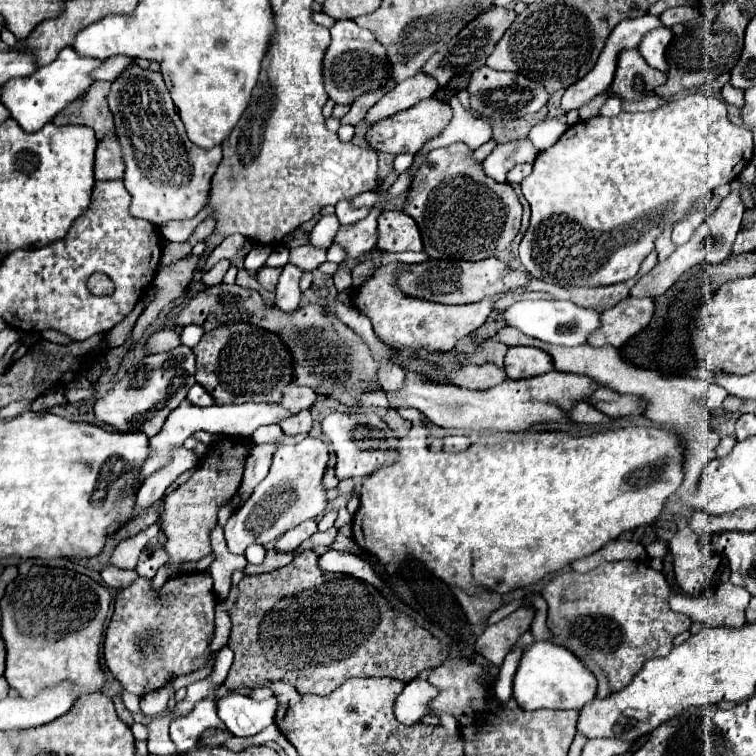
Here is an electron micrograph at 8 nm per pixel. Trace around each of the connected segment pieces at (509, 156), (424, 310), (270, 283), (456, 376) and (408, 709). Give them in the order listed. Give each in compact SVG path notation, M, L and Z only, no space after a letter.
M528 139L522 141L510 141L496 145L496 149L486 157L482 163L484 173L492 177L498 183L506 181L506 173L516 165L516 163L532 163L536 159L536 151Z
M388 263L384 267L378 267L360 287L352 289L352 305L372 321L374 333L396 351L410 349L412 355L420 353L420 349L426 349L430 353L450 351L458 339L470 335L488 319L492 305L498 299L488 297L472 305L442 305L402 295L398 287L398 277L406 267L410 265Z
M264 267L264 269L260 269L260 273L258 273L258 283L260 283L266 291L274 291L280 273L282 273L282 267Z
M468 365L448 371L446 379L454 385L466 385L468 389L488 389L492 385L502 383L506 379L506 373L496 365L482 365L482 367Z
M420 677L412 679L410 683L406 683L404 691L398 695L394 703L396 719L404 725L418 723L422 717L430 715L430 703L432 699L436 699L438 693L440 689L428 683L426 679L420 679Z

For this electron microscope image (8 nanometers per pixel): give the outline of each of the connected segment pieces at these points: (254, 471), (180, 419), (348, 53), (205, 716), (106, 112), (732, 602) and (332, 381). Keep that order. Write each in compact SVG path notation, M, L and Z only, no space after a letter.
M280 442L263 443L252 447L252 453L248 457L246 471L244 471L244 477L242 477L242 485L238 489L238 495L232 501L232 509L240 507L240 503L244 503L244 499L248 499L248 495L252 495L256 485L268 475L272 455L280 444Z
M186 399L168 415L162 431L150 439L150 457L142 465L138 475L138 487L146 483L146 479L156 473L156 469L162 469L168 465L168 459L172 457L172 451L176 447L182 447L182 443L194 433L194 431L208 431L214 435L236 435L236 437L250 437L258 427L280 423L282 419L294 417L290 409L286 409L280 403L242 403L242 405L210 405L210 407L196 407L188 403Z
M352 19L336 21L330 33L332 43L324 55L324 83L328 97L336 103L352 103L358 95L380 87L388 77L388 61L384 47L376 43L374 35L368 29L358 27Z
M214 685L214 691L208 697L204 697L196 703L196 707L192 709L190 715L186 715L170 725L170 737L176 743L178 753L186 753L188 749L192 749L204 729L222 725L216 715L216 691L218 691L218 685Z
M94 81L92 87L80 97L68 103L64 111L54 117L54 125L86 125L96 131L96 137L102 139L106 133L114 133L112 113L106 103L110 91L108 81Z
M720 583L714 599L706 595L688 597L672 593L670 609L688 615L692 621L704 621L708 627L740 627L744 623L744 611L748 607L750 593L744 587L734 587L732 583Z
M214 285L206 287L198 295L194 295L182 311L174 317L176 327L200 325L204 331L212 331L224 323L254 323L268 331L274 331L282 337L282 341L292 351L296 361L294 365L294 383L308 385L316 393L330 395L336 401L342 401L348 407L356 407L356 395L366 391L366 383L376 379L378 365L372 359L366 343L342 321L334 315L326 315L320 305L306 305L292 313L284 313L278 307L268 307L258 291L244 289L240 285Z

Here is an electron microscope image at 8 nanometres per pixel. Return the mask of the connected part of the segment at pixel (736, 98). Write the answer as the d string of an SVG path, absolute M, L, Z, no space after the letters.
M724 85L722 87L722 97L730 105L736 105L736 107L742 107L744 105L744 93L738 91L738 89L732 89L730 85Z

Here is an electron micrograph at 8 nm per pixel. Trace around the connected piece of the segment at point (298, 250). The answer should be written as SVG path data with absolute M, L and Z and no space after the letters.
M300 245L290 251L290 263L300 267L302 271L314 271L314 261L326 261L326 249Z

